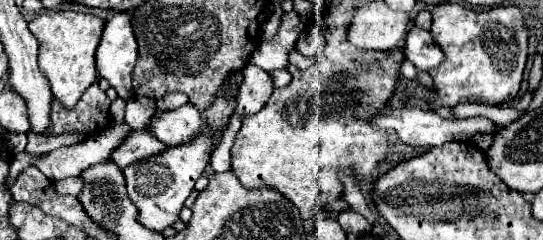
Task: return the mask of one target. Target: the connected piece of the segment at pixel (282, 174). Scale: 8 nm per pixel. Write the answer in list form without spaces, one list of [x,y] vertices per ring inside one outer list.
[[[348,25],[324,29],[328,45],[318,55],[316,69],[310,67],[300,71],[288,65],[292,83],[284,89],[274,89],[268,103],[258,113],[244,117],[244,125],[238,131],[230,151],[232,173],[236,173],[238,181],[246,189],[276,189],[298,207],[302,219],[312,219],[316,215],[314,207],[334,203],[342,197],[338,173],[352,175],[358,181],[370,177],[378,169],[388,149],[388,133],[372,129],[372,117],[386,107],[386,101],[396,89],[402,55],[354,47],[346,41],[346,27]]]

